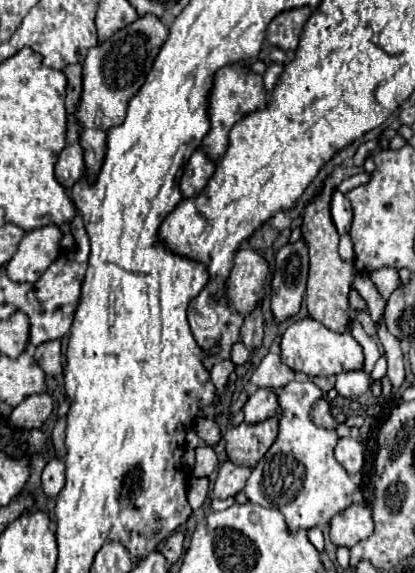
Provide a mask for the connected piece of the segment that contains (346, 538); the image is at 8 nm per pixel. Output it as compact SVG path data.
M351 504L347 510L339 512L331 520L329 538L335 546L347 546L353 548L363 538L369 538L373 534L373 520L371 510L367 506Z

